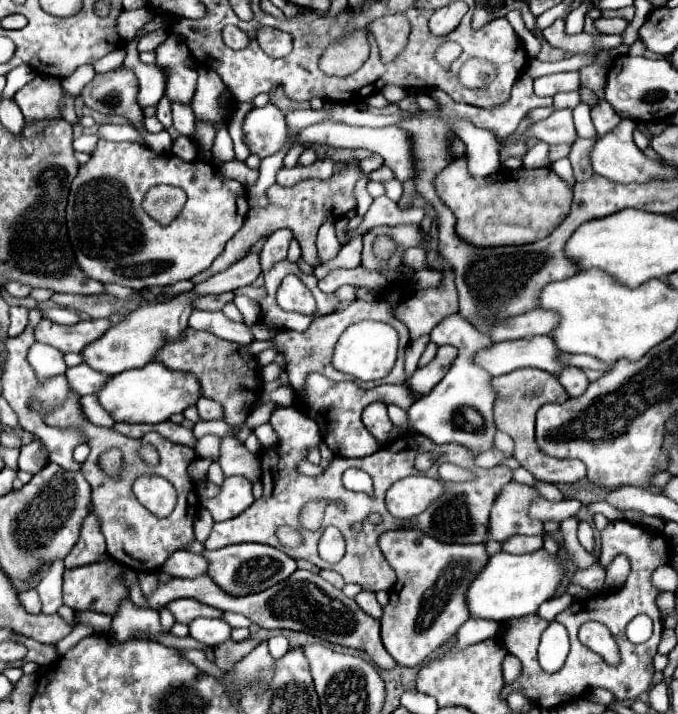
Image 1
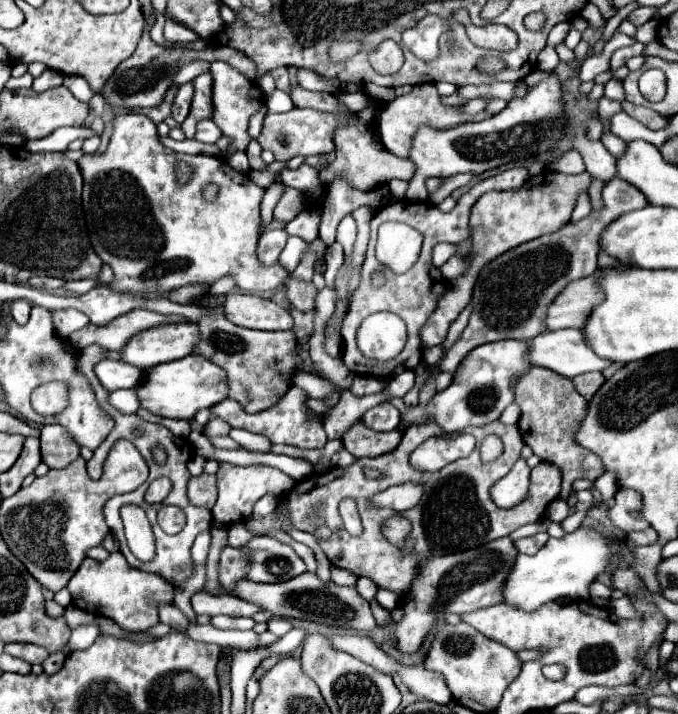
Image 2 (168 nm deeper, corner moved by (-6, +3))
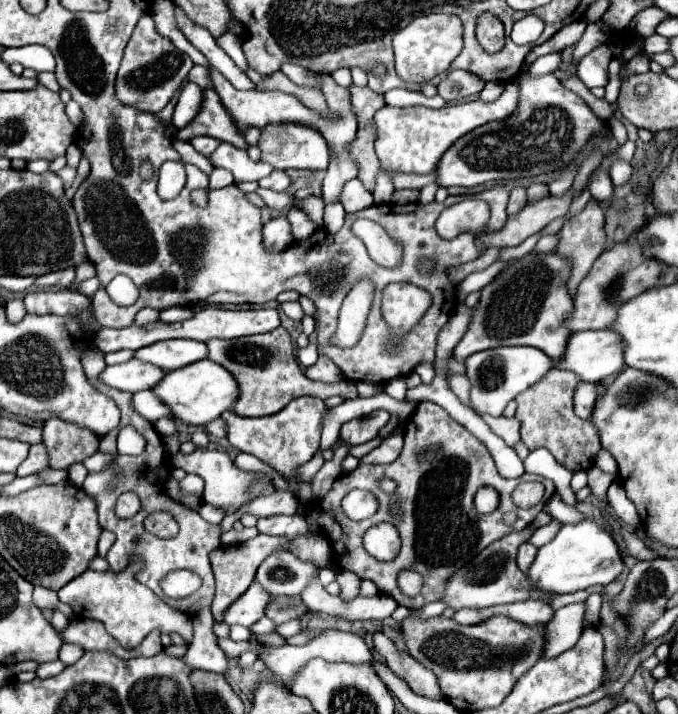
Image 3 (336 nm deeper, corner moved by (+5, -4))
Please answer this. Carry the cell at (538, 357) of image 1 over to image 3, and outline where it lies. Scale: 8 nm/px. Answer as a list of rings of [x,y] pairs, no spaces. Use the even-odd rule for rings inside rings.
[[[592,330],[592,332],[572,332],[566,344],[566,350],[560,360],[554,360],[554,368],[568,370],[580,376],[584,382],[602,382],[604,378],[618,374],[624,368],[622,358],[622,342],[620,336],[612,334],[612,330]]]

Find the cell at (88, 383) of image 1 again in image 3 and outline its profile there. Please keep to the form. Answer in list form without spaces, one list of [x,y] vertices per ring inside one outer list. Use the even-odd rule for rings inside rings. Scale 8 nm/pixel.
[[[132,358],[130,362],[124,362],[124,364],[106,366],[98,378],[102,384],[106,384],[110,388],[136,394],[140,390],[154,388],[156,382],[160,382],[162,374],[164,372],[158,370],[158,366],[152,366],[146,362],[136,362],[136,358]]]

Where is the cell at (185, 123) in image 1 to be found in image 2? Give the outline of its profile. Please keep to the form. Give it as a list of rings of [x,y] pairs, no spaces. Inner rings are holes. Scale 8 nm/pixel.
[[[205,119],[197,125],[197,135],[195,139],[197,141],[203,141],[203,143],[217,143],[219,139],[223,137],[223,133],[219,131],[219,127],[215,127],[215,123],[211,119]]]

